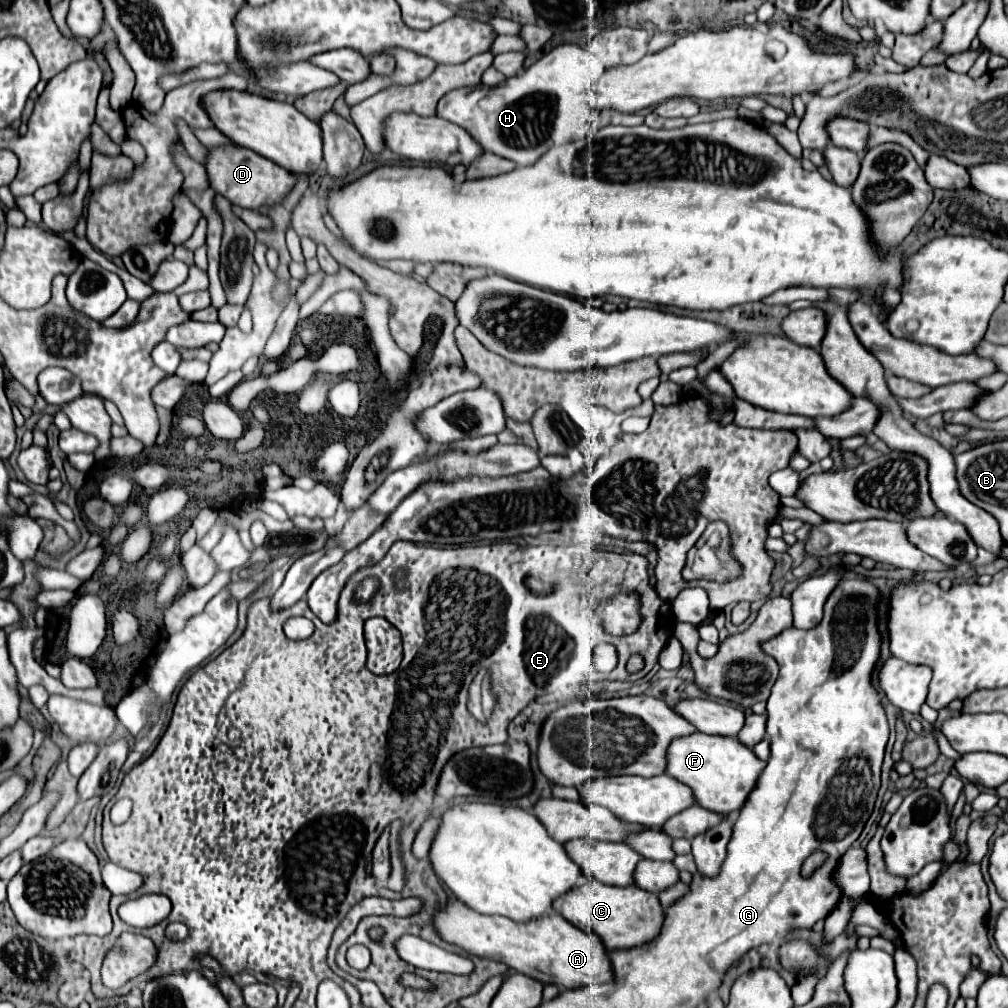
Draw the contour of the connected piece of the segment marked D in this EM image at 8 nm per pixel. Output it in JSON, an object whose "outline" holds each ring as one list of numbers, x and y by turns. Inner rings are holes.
{"outline":[[234,146,234,150,210,150,206,170,210,174,210,184,218,194,228,198,236,206,252,208,252,210,258,210,260,206,280,204,298,182,296,174,292,174,292,172,284,170,282,166,274,164,272,160,266,160,264,156,260,156,248,148,240,148,240,146]]}

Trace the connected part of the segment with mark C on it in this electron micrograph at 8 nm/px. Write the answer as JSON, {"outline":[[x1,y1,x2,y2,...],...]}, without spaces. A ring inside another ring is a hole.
{"outline":[[588,880,586,884,578,886,578,890,570,890,570,894,564,894,558,898,558,902,554,902,554,908,574,926,598,934,608,950,644,946,660,934,664,924,664,908,656,894,650,894,638,886,606,886,598,880]]}

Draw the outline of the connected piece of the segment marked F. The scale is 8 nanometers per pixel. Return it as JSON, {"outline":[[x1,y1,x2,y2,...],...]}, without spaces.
{"outline":[[694,732,670,744,666,772,676,780,684,782,686,786,690,786,700,806,714,812,734,814,746,804,748,794,754,790,758,776,762,774,764,768,766,762,760,760,754,754,754,750,744,746,738,738]]}

